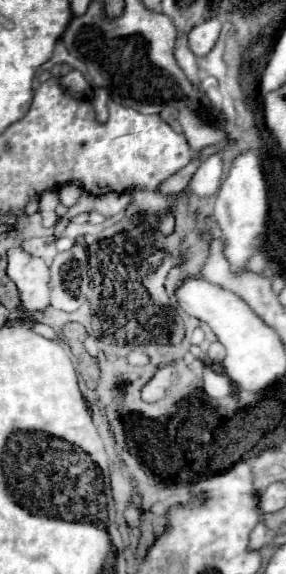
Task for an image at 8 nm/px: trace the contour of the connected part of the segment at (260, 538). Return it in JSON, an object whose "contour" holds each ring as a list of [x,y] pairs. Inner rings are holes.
{"contour":[[[259,524],[251,536],[251,548],[263,548],[265,542],[267,542],[267,528],[263,524]]]}

